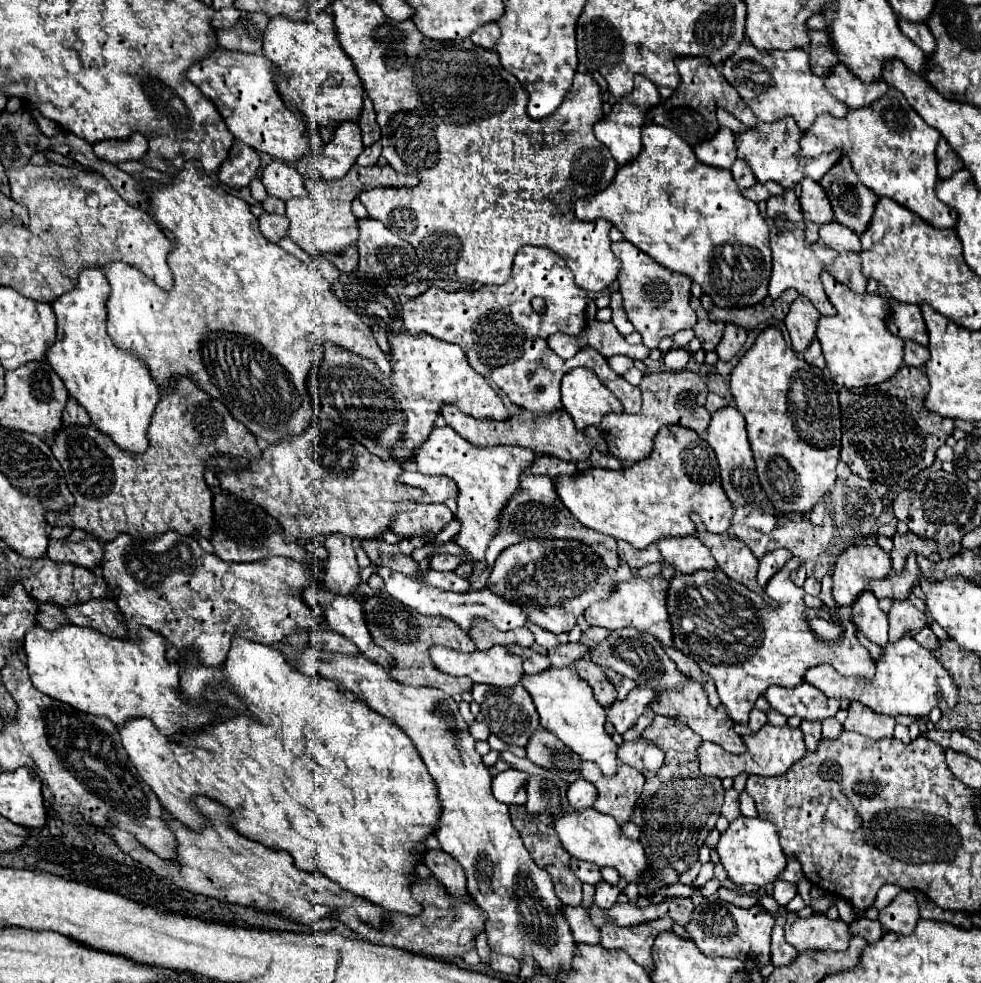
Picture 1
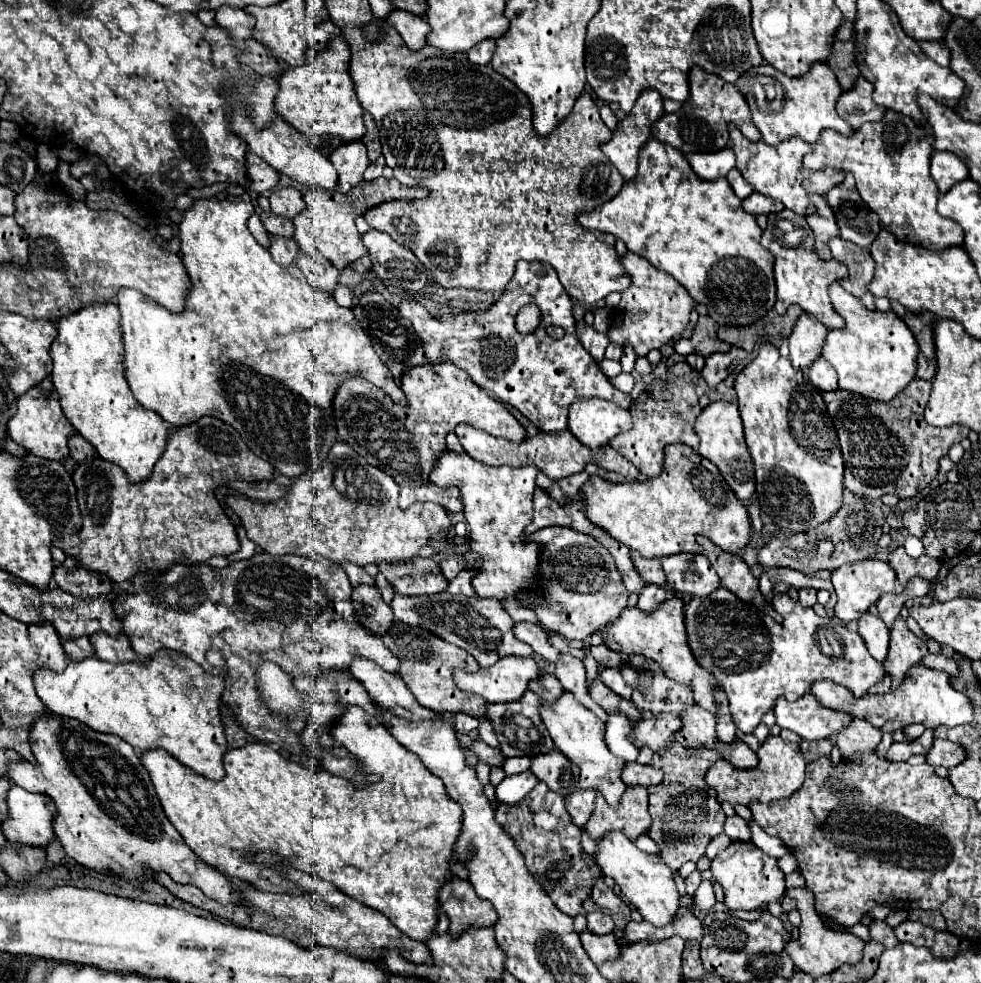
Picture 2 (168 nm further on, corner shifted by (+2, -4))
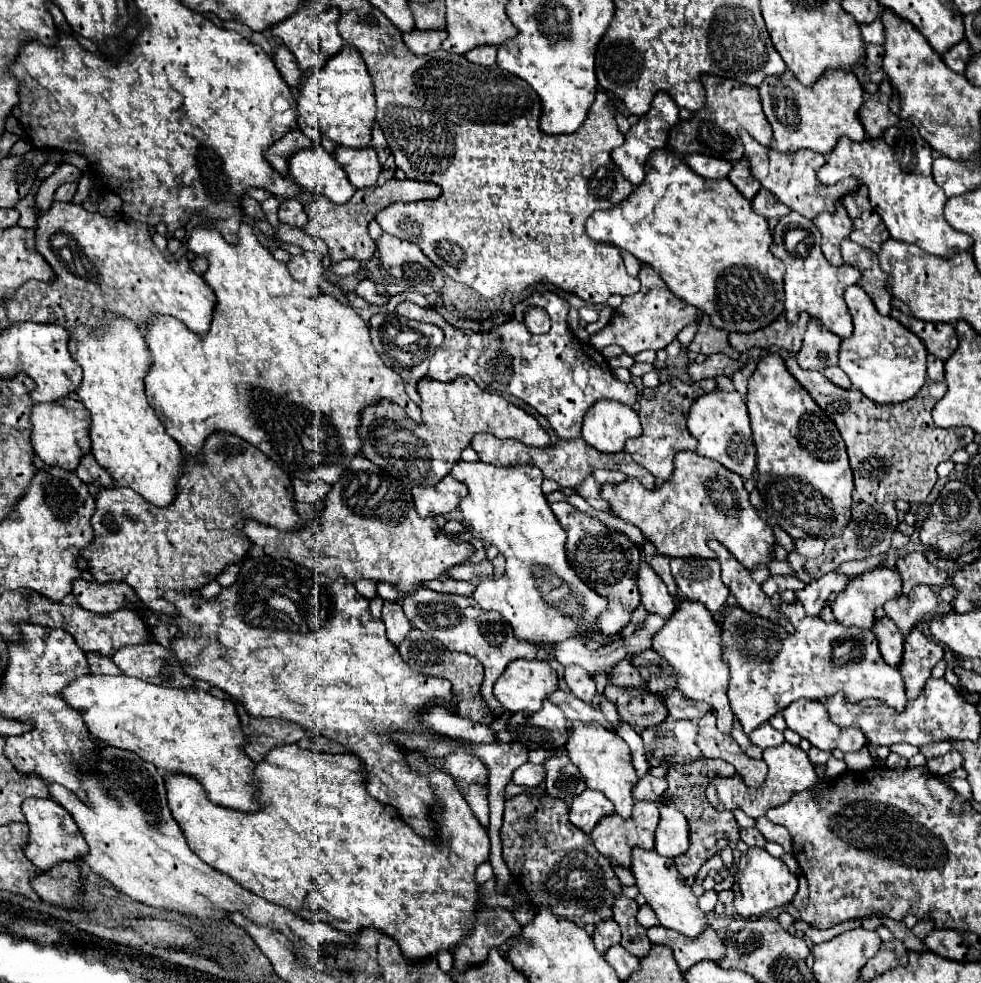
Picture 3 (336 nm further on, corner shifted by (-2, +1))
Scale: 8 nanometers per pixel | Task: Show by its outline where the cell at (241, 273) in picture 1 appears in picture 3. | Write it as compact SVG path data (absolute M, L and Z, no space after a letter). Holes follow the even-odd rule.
M250 224L240 226L240 242L236 246L226 244L220 232L204 226L194 228L187 241L169 238L167 249L174 254L183 246L196 256L206 256L210 262L204 280L218 298L212 328L206 336L198 336L172 316L154 316L144 330L144 338L154 356L154 364L146 376L148 402L166 432L186 454L202 460L200 452L206 436L214 430L230 432L254 444L290 478L334 484L350 468L352 458L360 454L362 440L358 428L366 406L390 400L404 408L414 422L422 424L420 408L408 398L402 378L380 360L372 346L368 326L354 308L304 282L296 282L286 264L278 262L256 240Z

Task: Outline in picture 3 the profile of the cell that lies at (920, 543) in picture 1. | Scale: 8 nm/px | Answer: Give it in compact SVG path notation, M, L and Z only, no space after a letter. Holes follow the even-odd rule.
M912 552L906 558L898 558L896 568L904 580L904 590L902 590L904 596L916 584L944 586L948 582L948 574L942 570L942 566L928 562L926 556L920 552Z

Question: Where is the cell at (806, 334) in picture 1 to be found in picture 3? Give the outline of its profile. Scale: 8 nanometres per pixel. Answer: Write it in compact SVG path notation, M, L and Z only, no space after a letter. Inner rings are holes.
M812 318L804 334L804 344L796 354L798 364L804 370L824 372L828 366L838 364L838 352L840 352L840 338L834 336L830 330L826 330L820 320Z

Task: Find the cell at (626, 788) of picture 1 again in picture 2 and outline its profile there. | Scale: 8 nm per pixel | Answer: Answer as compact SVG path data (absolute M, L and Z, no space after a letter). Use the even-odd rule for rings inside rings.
M628 787L616 807L606 805L606 799L596 793L594 813L584 825L588 835L598 841L608 831L622 831L628 839L636 839L650 827L648 815L648 789Z

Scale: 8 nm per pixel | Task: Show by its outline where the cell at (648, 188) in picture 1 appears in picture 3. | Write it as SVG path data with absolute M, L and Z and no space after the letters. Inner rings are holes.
M656 150L646 162L644 182L622 204L608 212L594 212L586 222L586 230L592 240L614 244L642 264L652 266L674 296L708 314L716 328L748 334L766 328L784 312L784 262L770 252L768 220L752 210L750 200L728 178L702 180L682 164L682 158L668 150Z

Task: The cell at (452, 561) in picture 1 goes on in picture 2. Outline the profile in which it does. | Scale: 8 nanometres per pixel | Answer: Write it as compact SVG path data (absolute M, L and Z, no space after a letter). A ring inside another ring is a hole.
M450 555L450 557L442 559L440 569L442 569L442 575L450 581L450 579L454 579L454 577L464 569L464 557L460 557L460 555Z

